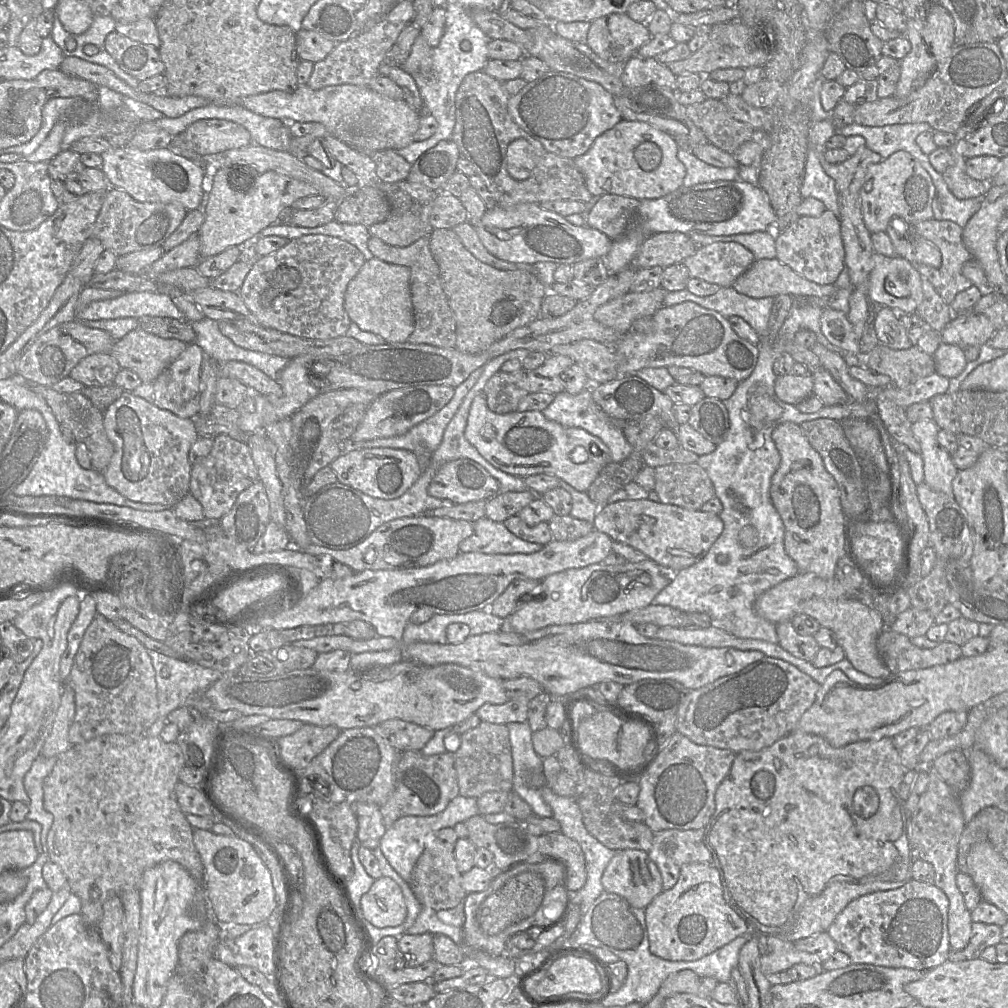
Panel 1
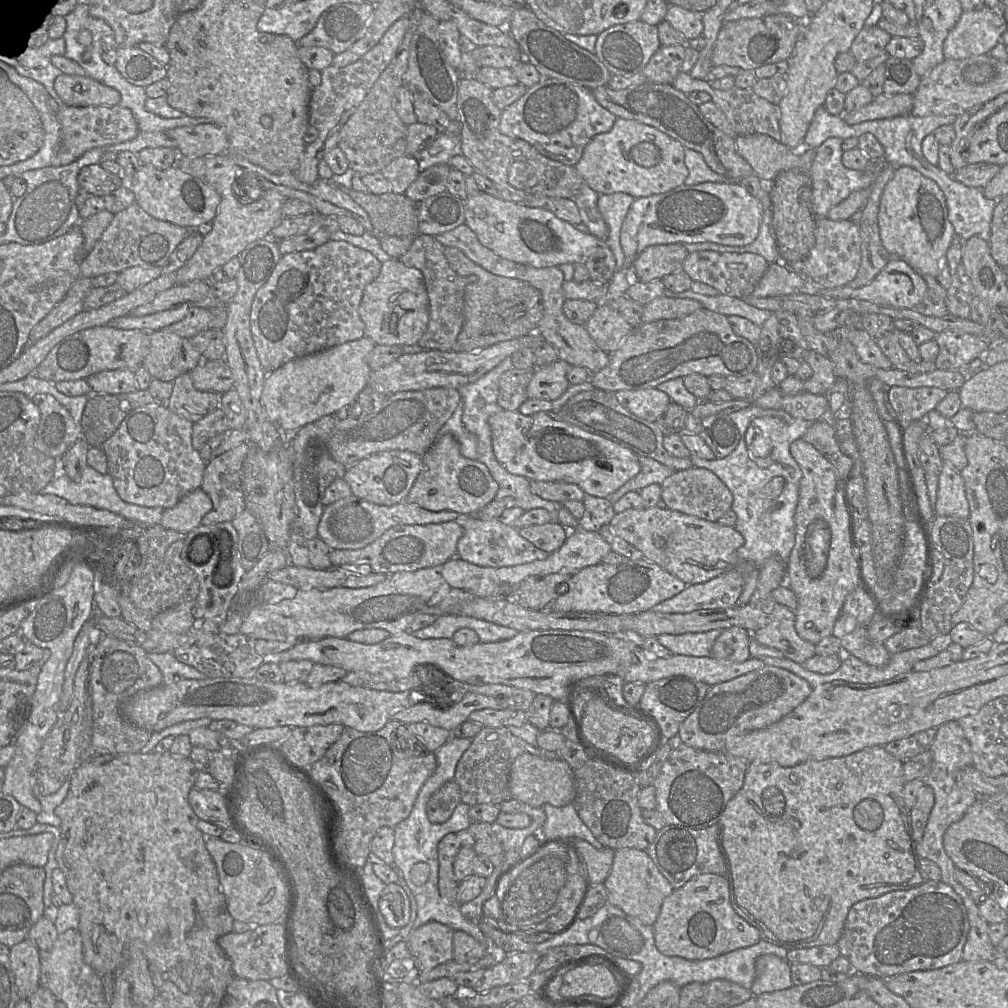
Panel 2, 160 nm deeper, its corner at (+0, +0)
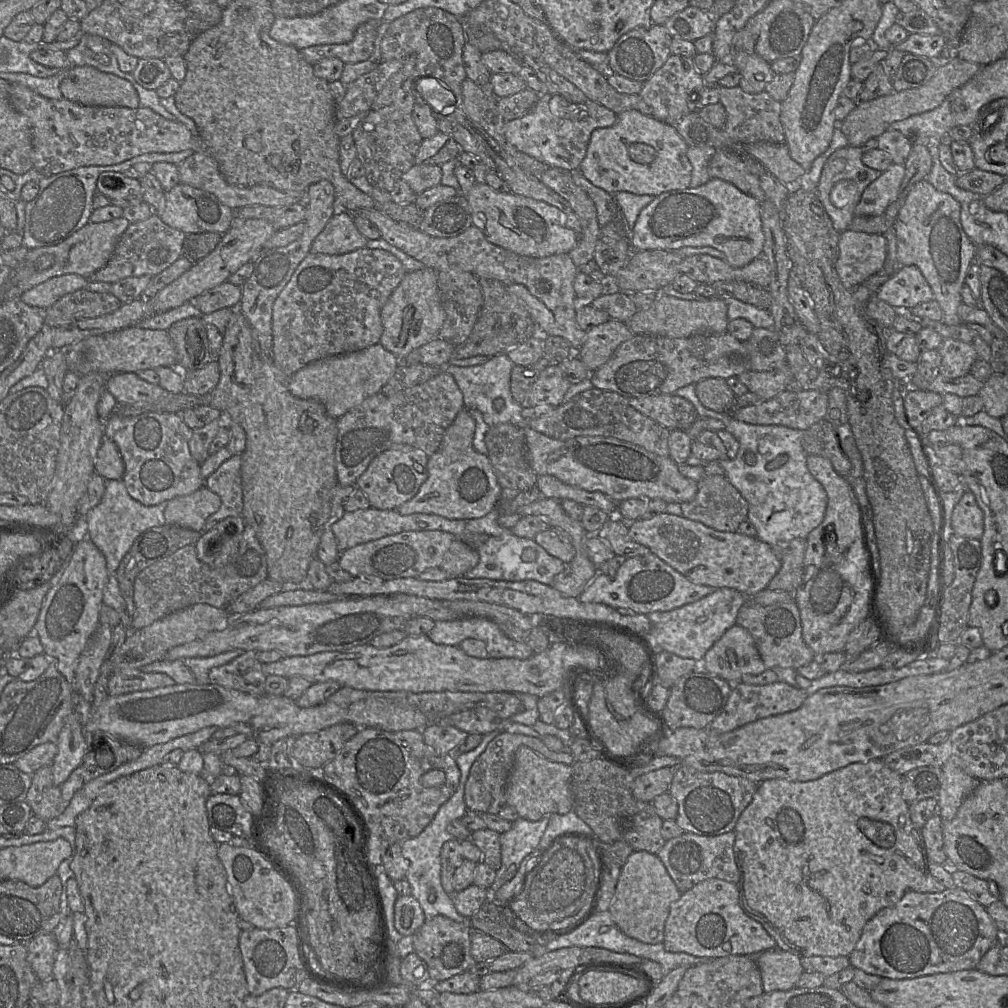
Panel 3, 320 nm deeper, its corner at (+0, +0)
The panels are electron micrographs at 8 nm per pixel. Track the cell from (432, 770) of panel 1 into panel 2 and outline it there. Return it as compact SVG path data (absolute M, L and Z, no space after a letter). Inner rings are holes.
M454 779L446 782L431 795L426 804L426 814L429 821L434 824L446 822L460 802L457 782Z

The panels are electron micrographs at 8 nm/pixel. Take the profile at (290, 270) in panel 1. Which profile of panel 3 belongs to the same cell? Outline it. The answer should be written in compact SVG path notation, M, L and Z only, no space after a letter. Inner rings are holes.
M360 248L341 255L309 253L273 303L271 359L274 365L290 376L319 359L379 343L383 333L381 309L406 273L396 256L381 249Z

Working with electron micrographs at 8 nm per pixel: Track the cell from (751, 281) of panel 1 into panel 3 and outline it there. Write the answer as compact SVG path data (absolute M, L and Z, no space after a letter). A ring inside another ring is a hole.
M914 265L899 266L874 295L896 309L911 309L934 299L930 285Z

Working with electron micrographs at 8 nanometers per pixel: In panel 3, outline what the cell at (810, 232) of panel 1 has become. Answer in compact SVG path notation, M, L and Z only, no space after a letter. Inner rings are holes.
M847 229L839 235L838 249L835 269L842 283L854 289L883 268L887 240L883 234Z

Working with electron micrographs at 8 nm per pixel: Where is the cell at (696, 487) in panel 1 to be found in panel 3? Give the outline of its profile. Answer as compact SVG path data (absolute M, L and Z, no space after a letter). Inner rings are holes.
M706 475L698 482L695 497L681 503L682 516L699 521L719 531L736 532L741 522L748 519L748 502L724 475Z

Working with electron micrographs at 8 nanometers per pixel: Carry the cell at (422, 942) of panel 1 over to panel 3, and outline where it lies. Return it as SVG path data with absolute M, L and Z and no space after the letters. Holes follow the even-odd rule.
M446 916L426 918L424 924L414 934L414 952L427 965L430 983L447 980L454 975L466 972L476 962L471 955L471 927L456 922Z

